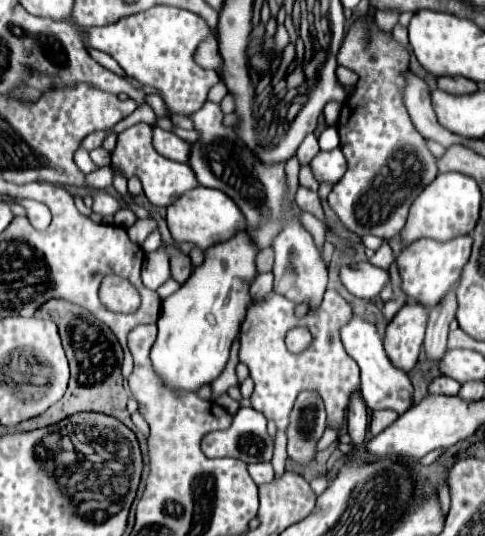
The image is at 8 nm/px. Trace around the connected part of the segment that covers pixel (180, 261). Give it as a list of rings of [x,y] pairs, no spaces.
[[[177,252],[171,256],[171,278],[173,280],[183,284],[191,276],[191,270],[193,270],[193,266],[191,266],[189,256],[185,256],[183,252]]]

